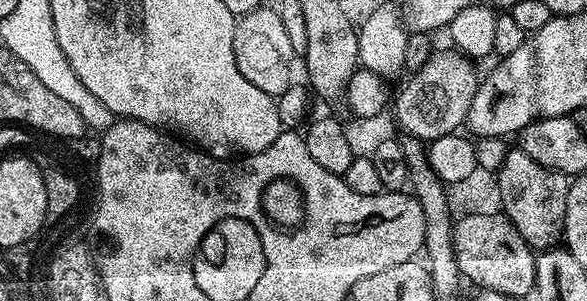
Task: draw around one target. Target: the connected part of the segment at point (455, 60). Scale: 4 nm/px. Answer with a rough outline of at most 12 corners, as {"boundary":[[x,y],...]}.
{"boundary":[[435,52],[392,101],[423,143],[463,128],[480,73]]}

